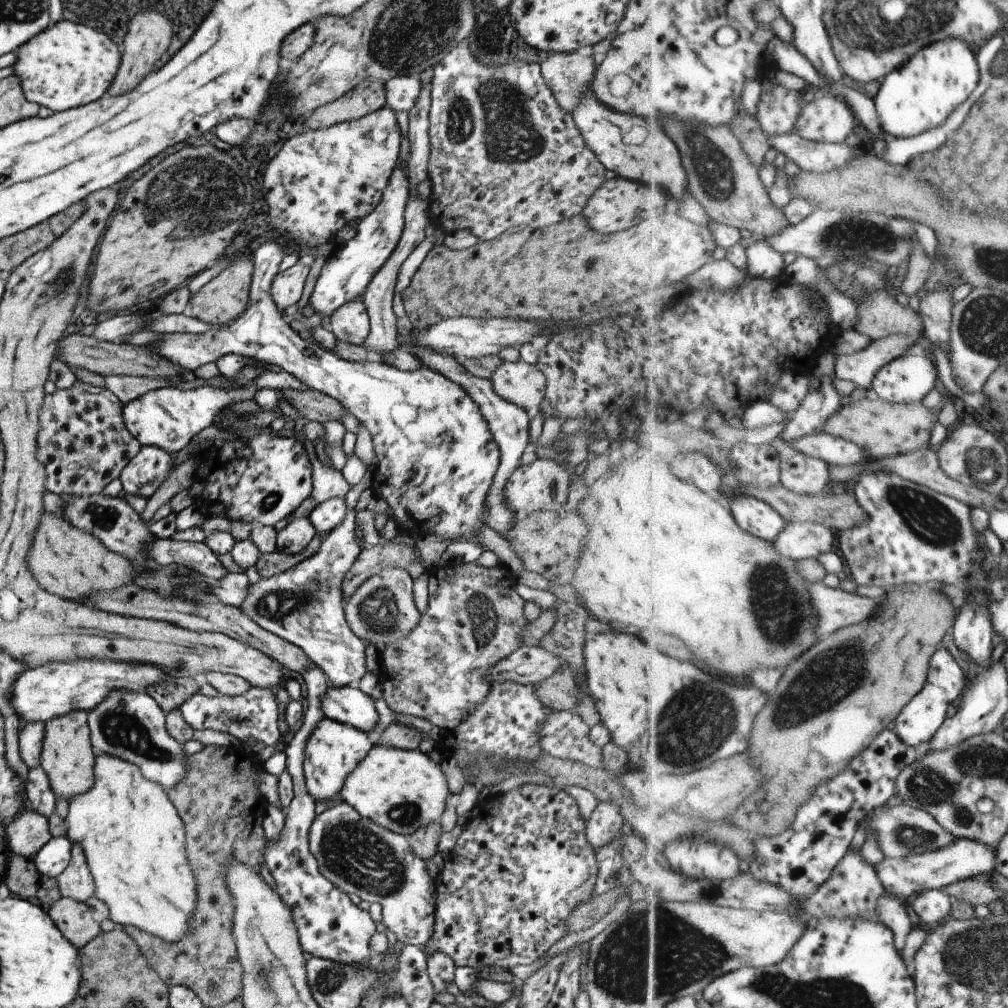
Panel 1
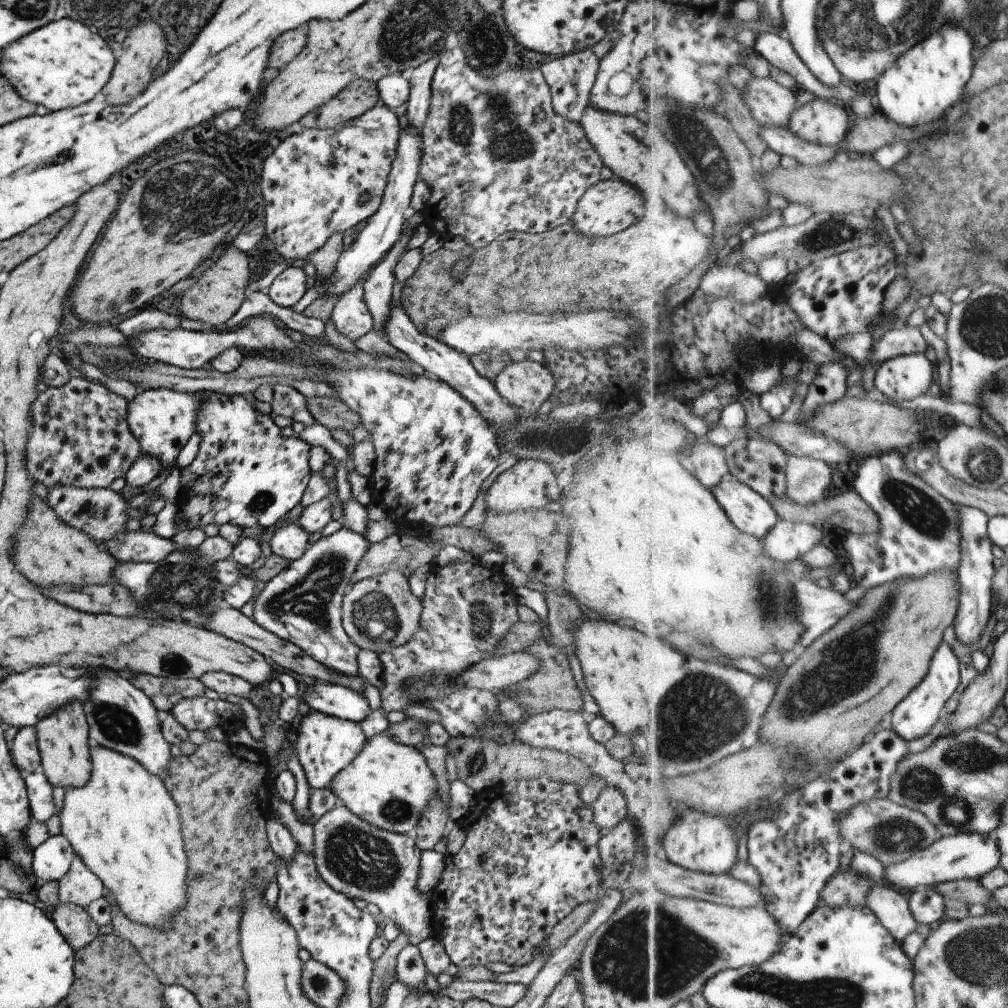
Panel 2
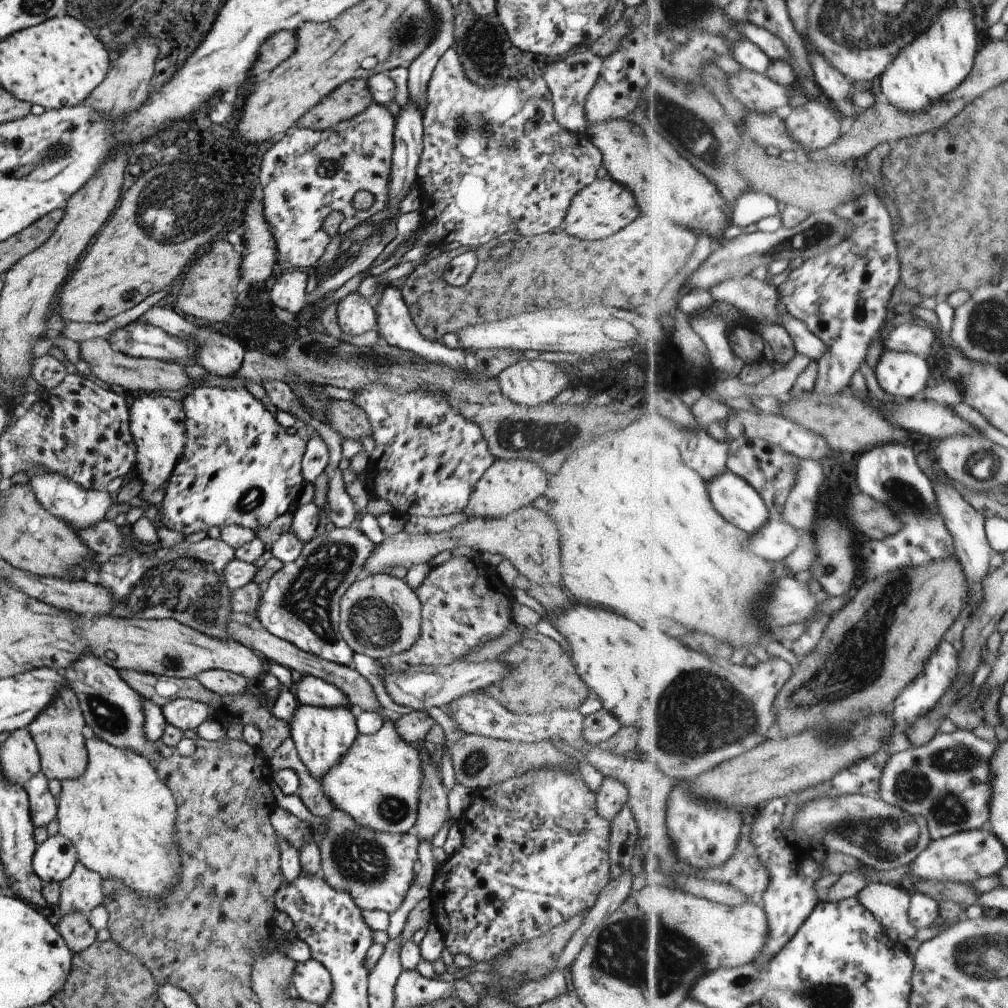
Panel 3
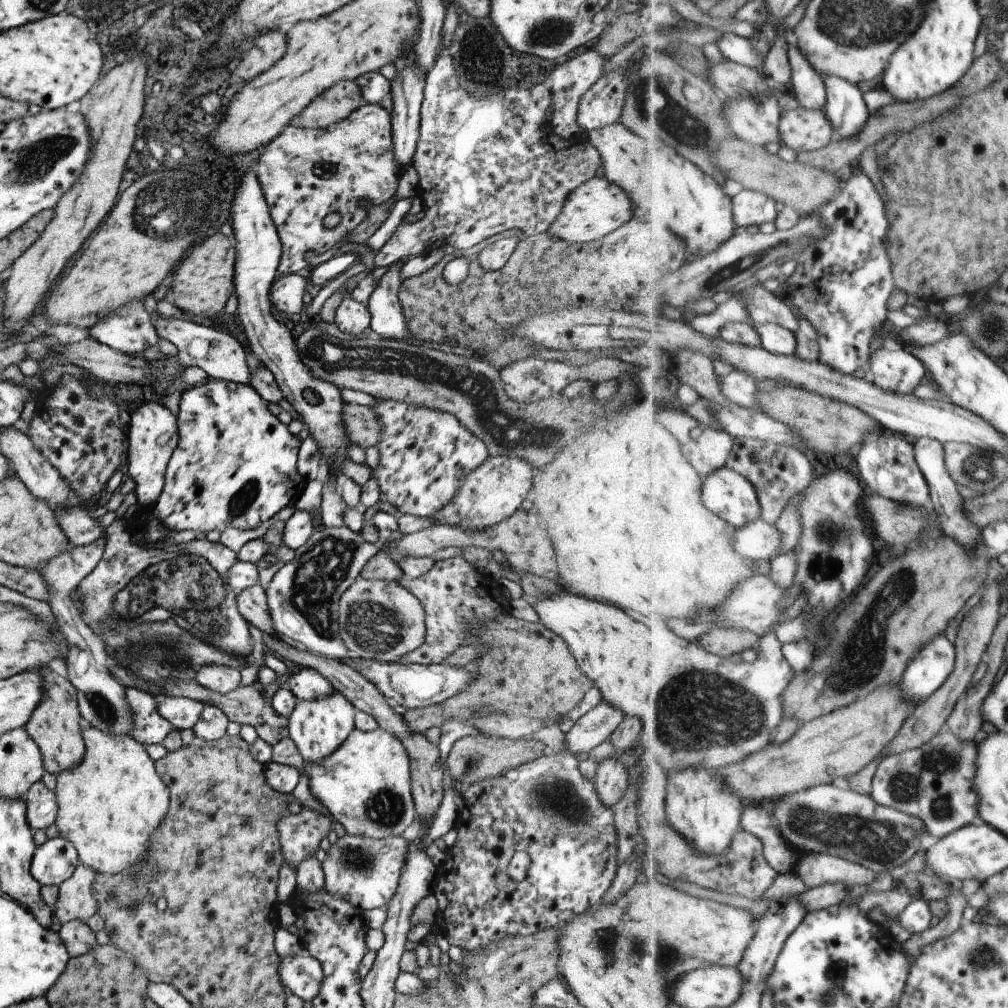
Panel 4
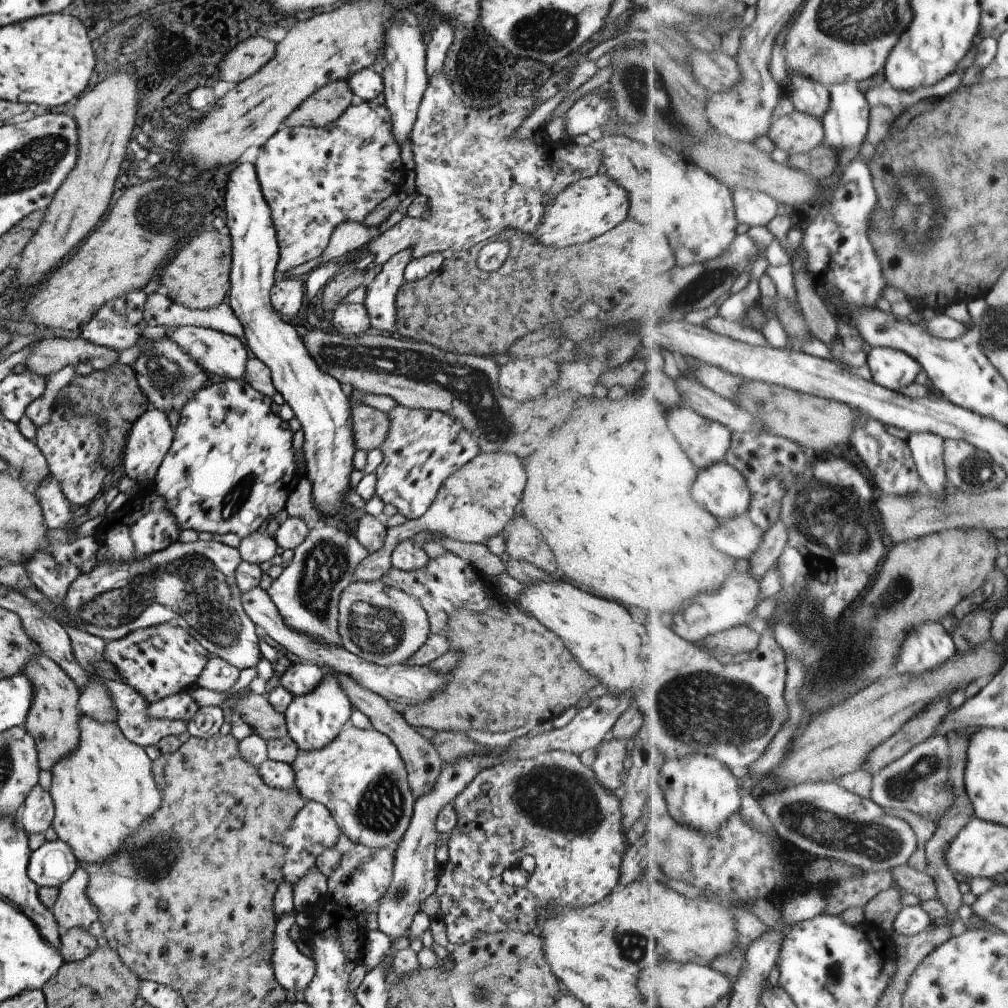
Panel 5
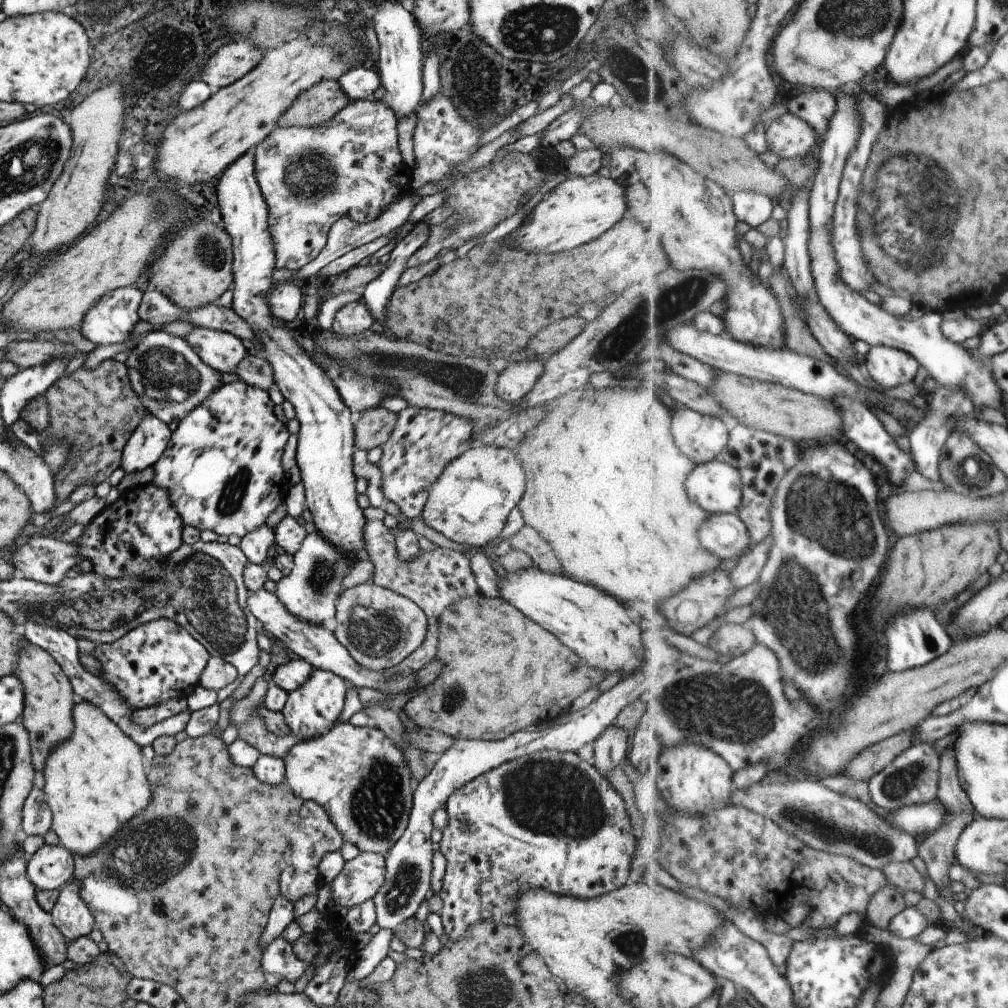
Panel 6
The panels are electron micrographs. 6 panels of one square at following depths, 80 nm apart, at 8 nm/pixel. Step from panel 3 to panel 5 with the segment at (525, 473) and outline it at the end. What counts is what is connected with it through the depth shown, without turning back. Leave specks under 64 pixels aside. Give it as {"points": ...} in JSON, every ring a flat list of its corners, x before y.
{"points":[[479,451,476,457,454,470,439,485,434,501,419,518,407,519,403,524,386,528,383,546,378,551,365,555,357,563,353,571,354,581,379,582,381,575,391,567,390,554,397,543,419,532,440,533,462,543,485,545,491,536,501,533,504,525,510,521,525,485,526,474,520,457,507,451]]}

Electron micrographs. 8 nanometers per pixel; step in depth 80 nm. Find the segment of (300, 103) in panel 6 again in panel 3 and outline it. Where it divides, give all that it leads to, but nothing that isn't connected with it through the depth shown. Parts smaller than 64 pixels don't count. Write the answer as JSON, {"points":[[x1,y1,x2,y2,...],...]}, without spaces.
{"points":[[351,79,334,88,323,100,306,110,295,122,301,129,325,130,347,120,372,103,366,82]]}

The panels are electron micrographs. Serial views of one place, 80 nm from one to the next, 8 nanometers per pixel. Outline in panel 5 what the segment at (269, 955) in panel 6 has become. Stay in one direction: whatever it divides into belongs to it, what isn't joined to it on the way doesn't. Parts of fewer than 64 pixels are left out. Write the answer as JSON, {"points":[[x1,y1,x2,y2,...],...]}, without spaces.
{"points":[[283,915,274,926,270,965,273,978,284,990,305,990,311,978,314,977,315,965,311,958,301,954,295,947,294,940,288,935,293,915]]}

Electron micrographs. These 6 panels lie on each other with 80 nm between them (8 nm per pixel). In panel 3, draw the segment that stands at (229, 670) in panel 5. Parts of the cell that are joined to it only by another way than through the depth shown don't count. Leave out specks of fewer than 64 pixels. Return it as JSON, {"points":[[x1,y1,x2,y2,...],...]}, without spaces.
{"points":[[207,669,201,673,197,673,195,678,199,681,201,686,207,690,216,693,221,698,223,696,237,694,245,691,249,682,237,673,221,669]]}

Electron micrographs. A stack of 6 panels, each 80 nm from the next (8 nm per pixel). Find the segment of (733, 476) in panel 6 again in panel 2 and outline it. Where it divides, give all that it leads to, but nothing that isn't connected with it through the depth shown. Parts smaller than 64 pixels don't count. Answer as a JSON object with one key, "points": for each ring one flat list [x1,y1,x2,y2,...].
{"points":[[739,479,721,481,713,493,735,526,744,533,764,539,779,522,780,516,772,504]]}

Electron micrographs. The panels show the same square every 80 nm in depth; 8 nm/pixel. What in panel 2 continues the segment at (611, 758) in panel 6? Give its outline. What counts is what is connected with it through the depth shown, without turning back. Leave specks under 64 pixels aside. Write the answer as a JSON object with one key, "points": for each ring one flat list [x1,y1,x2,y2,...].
{"points":[[606,785,590,804,592,821,600,828,601,834,607,832,626,816,626,802,621,791,614,786]]}

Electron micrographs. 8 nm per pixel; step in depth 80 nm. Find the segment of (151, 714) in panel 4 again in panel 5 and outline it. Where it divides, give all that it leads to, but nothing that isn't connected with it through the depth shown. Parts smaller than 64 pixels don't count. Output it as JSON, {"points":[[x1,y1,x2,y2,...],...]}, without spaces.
{"points":[[103,679,100,684,109,695,109,699,114,709,114,723,123,733,123,736,134,742,137,746,145,748,145,746,156,745,157,741,164,736,176,736,186,730,186,723,183,719,150,719,146,715,146,706,148,705,144,698,138,692,135,692,129,685,121,682,121,680]]}

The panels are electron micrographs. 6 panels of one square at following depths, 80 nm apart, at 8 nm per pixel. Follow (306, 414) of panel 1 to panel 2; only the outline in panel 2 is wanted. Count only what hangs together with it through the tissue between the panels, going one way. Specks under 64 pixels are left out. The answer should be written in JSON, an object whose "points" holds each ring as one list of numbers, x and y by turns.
{"points":[[311,397,306,399,306,407,310,416,329,430,341,429,350,433,361,424,359,415,339,398]]}

